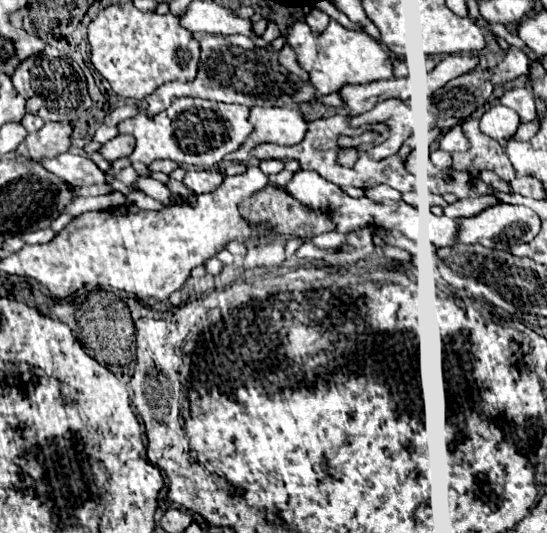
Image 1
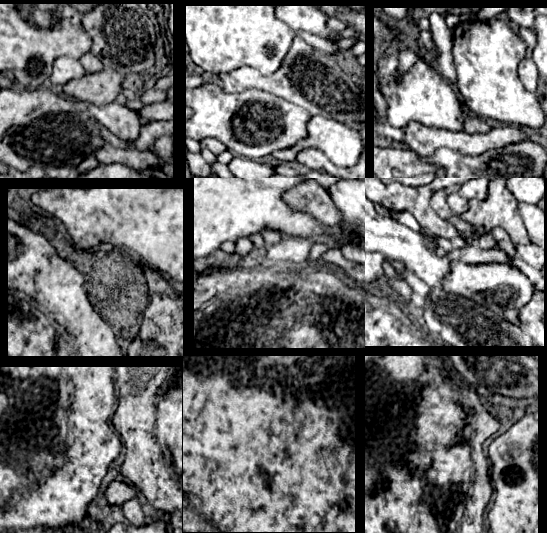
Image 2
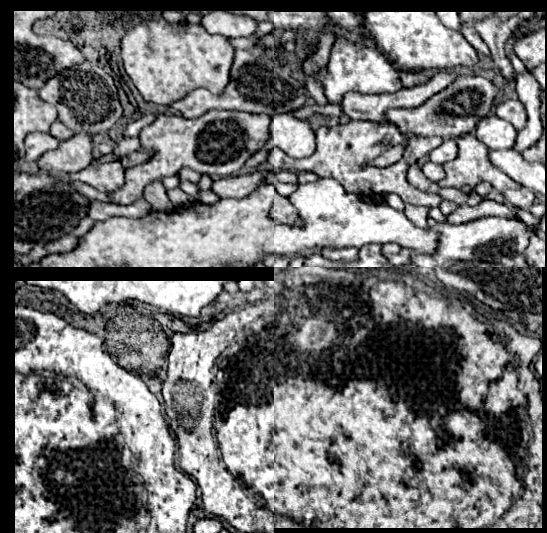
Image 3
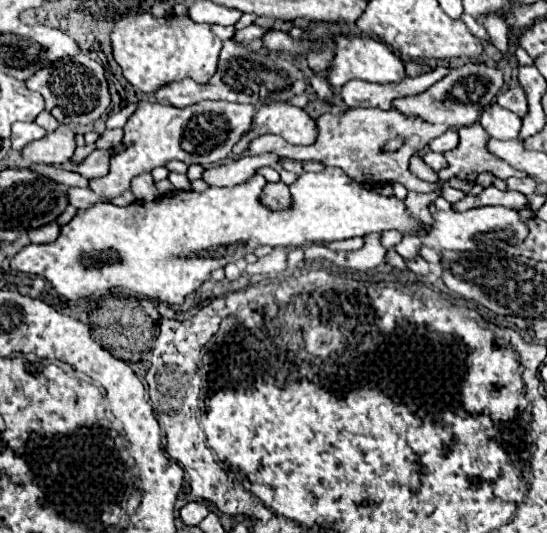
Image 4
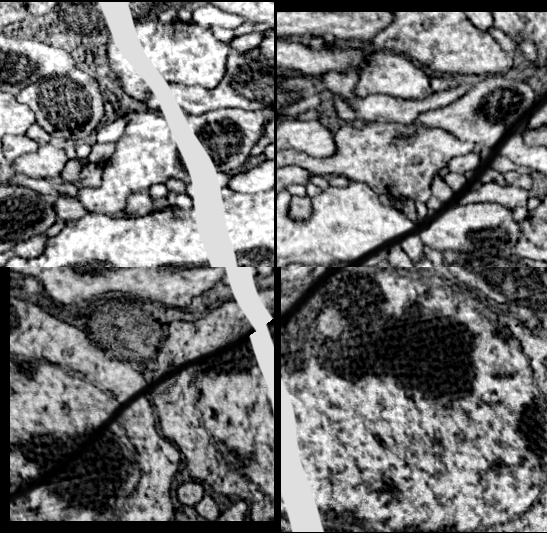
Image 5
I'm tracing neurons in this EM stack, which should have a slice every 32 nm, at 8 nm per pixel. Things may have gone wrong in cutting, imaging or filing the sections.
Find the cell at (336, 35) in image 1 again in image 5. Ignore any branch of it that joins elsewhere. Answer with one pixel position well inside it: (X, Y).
(390, 73)

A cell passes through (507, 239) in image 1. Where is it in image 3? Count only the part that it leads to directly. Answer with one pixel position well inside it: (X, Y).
(490, 239)

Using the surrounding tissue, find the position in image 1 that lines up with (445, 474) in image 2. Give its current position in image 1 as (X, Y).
(518, 410)

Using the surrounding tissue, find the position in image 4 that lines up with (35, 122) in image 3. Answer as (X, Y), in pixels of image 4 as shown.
(22, 112)

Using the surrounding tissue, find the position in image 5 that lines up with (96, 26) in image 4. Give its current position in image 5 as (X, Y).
(85, 39)

